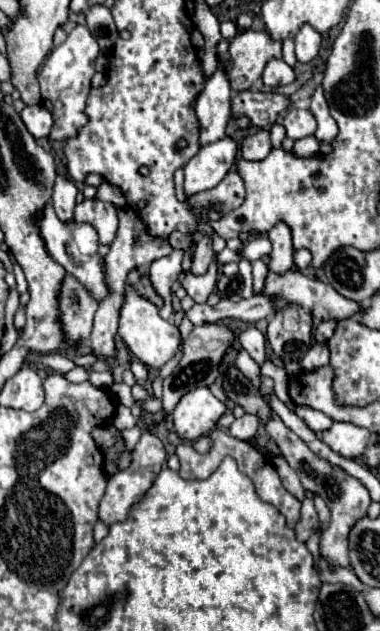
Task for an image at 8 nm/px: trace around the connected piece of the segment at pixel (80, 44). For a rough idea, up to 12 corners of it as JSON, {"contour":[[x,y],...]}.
{"contour":[[84,25],[40,65],[52,141],[88,123],[100,47]]}

